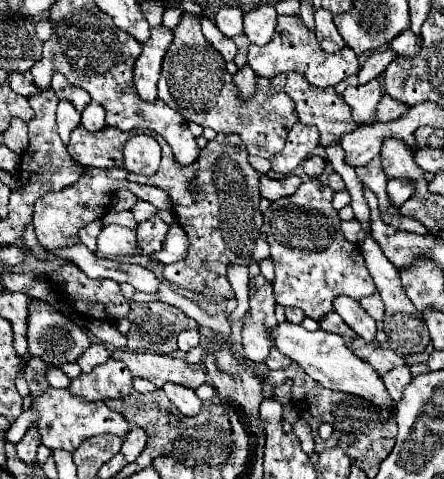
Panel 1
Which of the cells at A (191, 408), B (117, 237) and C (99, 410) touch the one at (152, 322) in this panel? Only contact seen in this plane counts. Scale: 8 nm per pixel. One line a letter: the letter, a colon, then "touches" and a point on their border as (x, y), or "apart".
A: apart
B: apart
C: apart

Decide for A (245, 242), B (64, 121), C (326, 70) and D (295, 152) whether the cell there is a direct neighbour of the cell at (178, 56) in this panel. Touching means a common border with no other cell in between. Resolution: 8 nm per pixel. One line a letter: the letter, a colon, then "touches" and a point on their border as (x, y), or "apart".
A: touches (240, 137)
B: apart
C: touches (264, 77)
D: touches (285, 139)

